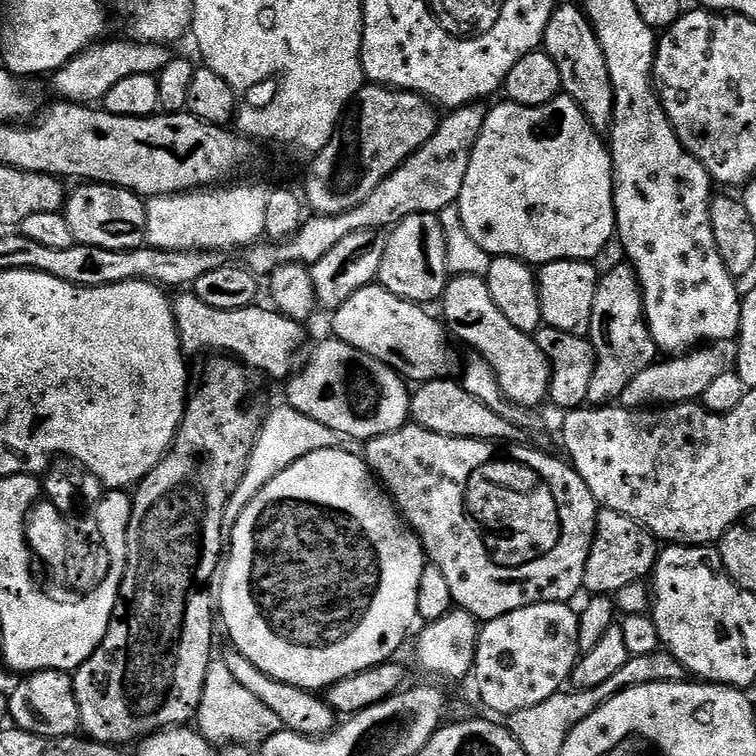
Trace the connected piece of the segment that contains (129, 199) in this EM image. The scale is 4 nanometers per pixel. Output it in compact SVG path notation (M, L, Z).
M81 183L67 193L62 209L77 244L102 246L102 250L130 250L146 244L146 204L135 192L113 184Z

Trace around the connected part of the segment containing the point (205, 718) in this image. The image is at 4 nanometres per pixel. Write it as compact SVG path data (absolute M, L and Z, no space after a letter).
M222 658L213 659L206 670L202 702L196 710L194 724L213 746L259 746L274 734L285 731L282 718L266 702L248 693L230 674Z

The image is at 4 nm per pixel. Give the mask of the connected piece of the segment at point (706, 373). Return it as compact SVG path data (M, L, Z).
M702 346L689 353L683 353L665 360L657 361L626 386L619 398L619 405L624 408L644 410L653 407L663 407L669 404L682 404L697 401L707 386L726 370L723 354L716 346Z

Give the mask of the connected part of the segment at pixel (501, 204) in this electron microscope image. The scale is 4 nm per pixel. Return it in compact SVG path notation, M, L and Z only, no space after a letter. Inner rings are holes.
M563 94L549 104L527 108L503 102L484 117L470 166L462 182L458 207L470 238L495 258L509 256L529 266L559 260L591 260L616 236L616 197L612 154L601 133L586 122L582 110Z

